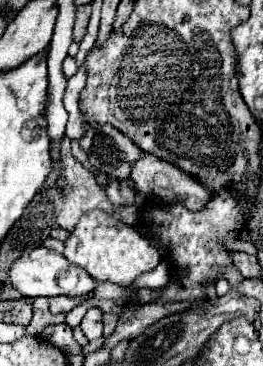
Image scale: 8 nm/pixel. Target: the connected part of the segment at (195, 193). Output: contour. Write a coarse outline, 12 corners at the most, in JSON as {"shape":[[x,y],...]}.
{"shape":[[144,154],[134,188],[146,198],[178,198],[194,212],[210,198],[180,168]]}

